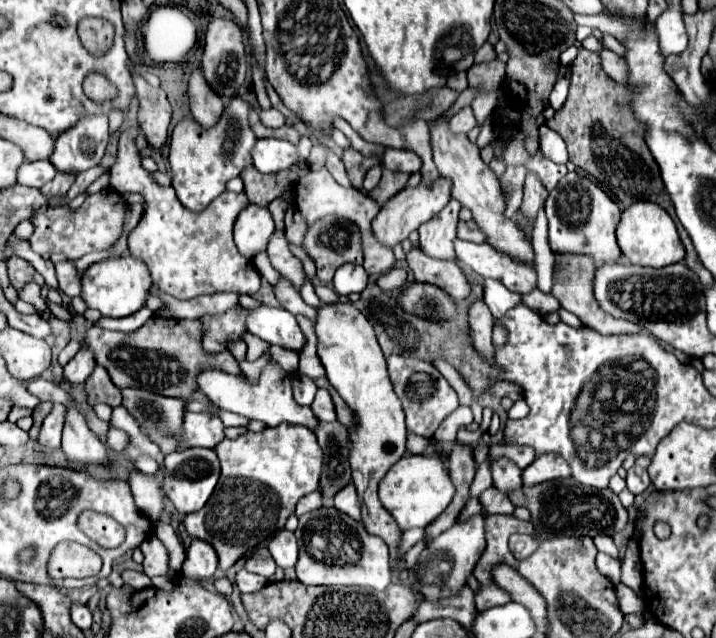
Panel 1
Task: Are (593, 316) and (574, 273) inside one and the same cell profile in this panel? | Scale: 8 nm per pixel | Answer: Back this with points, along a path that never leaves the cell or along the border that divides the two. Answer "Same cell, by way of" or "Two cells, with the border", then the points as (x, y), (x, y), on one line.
Same cell, by way of (579, 296)

